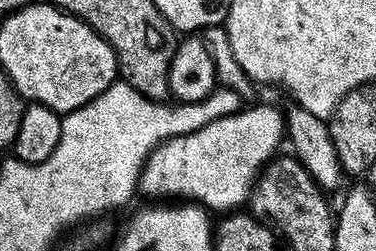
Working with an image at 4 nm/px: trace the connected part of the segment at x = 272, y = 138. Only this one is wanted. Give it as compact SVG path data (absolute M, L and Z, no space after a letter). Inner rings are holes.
M251 107L248 109L240 109L235 115L230 115L229 117L221 117L221 121L213 121L209 125L205 125L201 129L197 129L193 133L189 133L188 135L178 135L177 137L173 137L172 139L167 139L163 143L159 144L158 147L152 151L151 156L147 158L147 162L143 165L143 171L139 174L139 185L138 190L140 192L143 191L147 195L156 195L156 200L159 201L194 201L196 204L202 205L204 208L210 209L212 212L215 211L223 211L219 213L231 213L236 209L242 208L239 207L248 202L251 198L251 188L255 186L255 181L259 177L260 171L263 170L264 167L267 166L268 163L271 162L272 159L276 158L278 149L285 143L285 115L281 110L278 111L275 107Z

